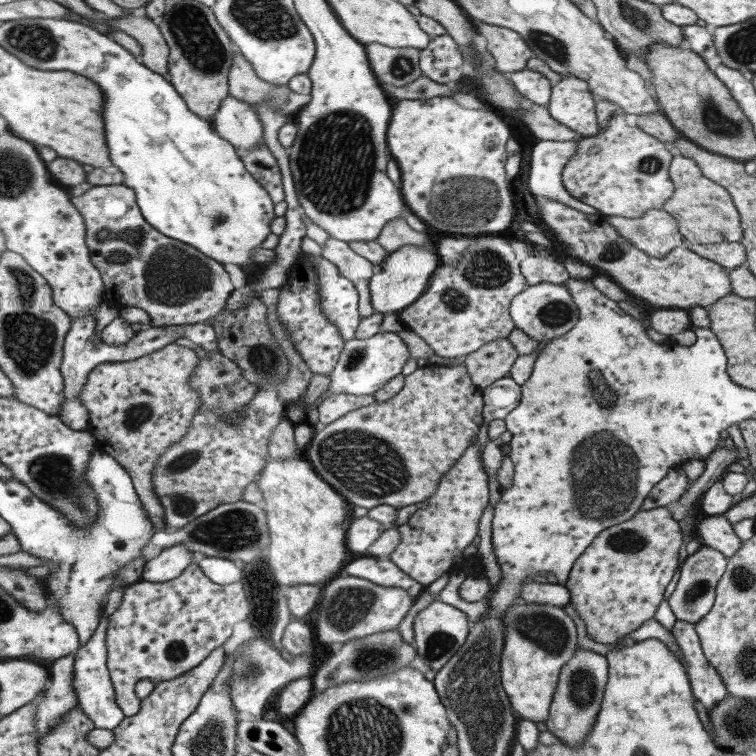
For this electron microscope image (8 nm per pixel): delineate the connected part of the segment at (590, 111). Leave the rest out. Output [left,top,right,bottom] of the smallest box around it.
[548,76,600,137]

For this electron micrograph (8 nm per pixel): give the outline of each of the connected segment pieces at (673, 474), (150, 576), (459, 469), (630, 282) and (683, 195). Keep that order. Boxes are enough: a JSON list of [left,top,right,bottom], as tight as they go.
[[641,468,688,509],[143,544,200,583],[390,442,489,588],[535,196,732,309],[662,153,742,244]]

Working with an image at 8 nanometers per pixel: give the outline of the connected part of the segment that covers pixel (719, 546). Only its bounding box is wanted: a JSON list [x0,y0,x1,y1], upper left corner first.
[695,515,742,558]

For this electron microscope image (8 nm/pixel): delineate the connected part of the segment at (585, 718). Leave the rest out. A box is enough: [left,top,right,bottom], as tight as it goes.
[544,647,608,746]

